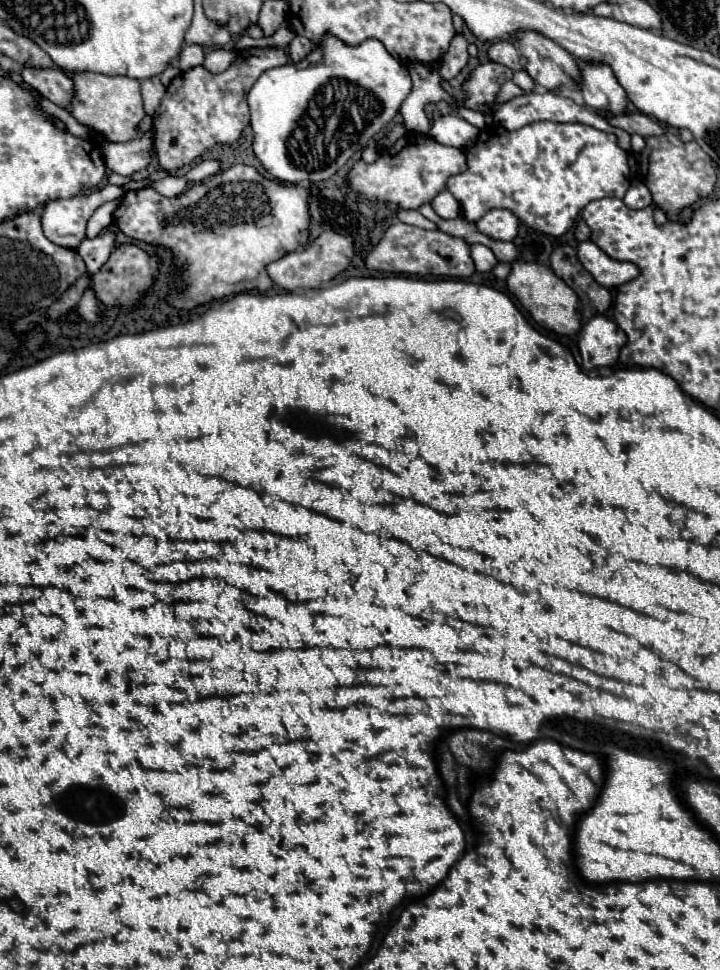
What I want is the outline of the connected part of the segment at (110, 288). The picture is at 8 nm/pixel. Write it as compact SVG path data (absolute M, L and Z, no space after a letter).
M122 244L110 254L108 262L100 268L100 272L92 276L92 288L96 290L98 300L102 300L106 306L132 306L150 288L158 266L158 258L148 256L134 244Z

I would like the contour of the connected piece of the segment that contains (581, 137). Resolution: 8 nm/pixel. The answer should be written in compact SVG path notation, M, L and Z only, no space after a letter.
M536 122L512 132L502 126L488 126L478 134L478 142L466 152L466 158L468 170L448 180L448 190L458 200L464 220L476 222L484 216L484 212L504 208L516 214L516 218L530 230L548 236L562 236L574 228L582 208L592 200L624 198L630 186L628 154L618 146L616 136L584 124Z

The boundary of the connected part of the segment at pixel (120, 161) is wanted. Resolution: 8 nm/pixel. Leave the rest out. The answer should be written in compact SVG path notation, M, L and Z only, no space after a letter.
M152 132L142 134L140 138L134 138L124 144L114 144L114 142L104 142L100 146L104 164L120 174L120 176L130 176L138 170L144 170L150 164L152 158Z

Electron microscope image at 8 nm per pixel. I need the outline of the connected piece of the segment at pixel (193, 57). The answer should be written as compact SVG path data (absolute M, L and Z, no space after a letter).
M184 44L182 50L180 50L180 70L190 70L194 66L200 66L204 62L204 48L202 46L196 46L196 44Z

